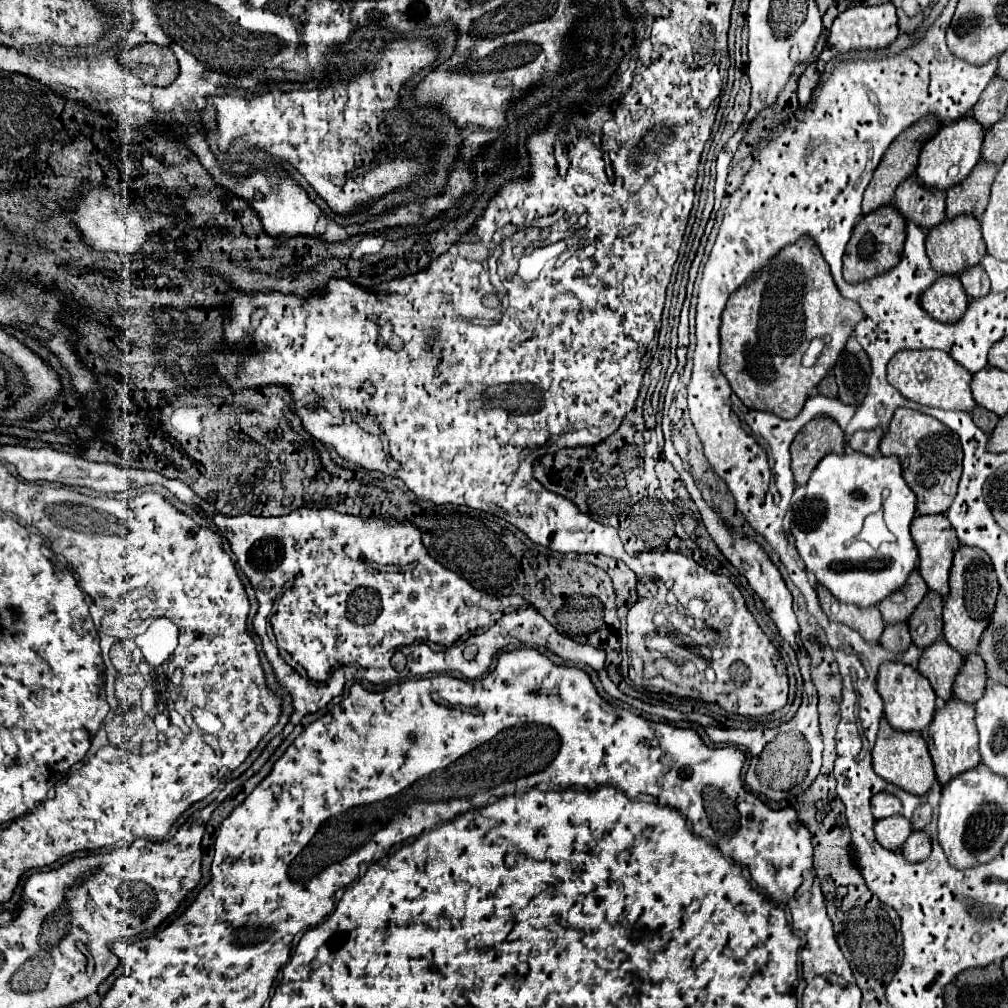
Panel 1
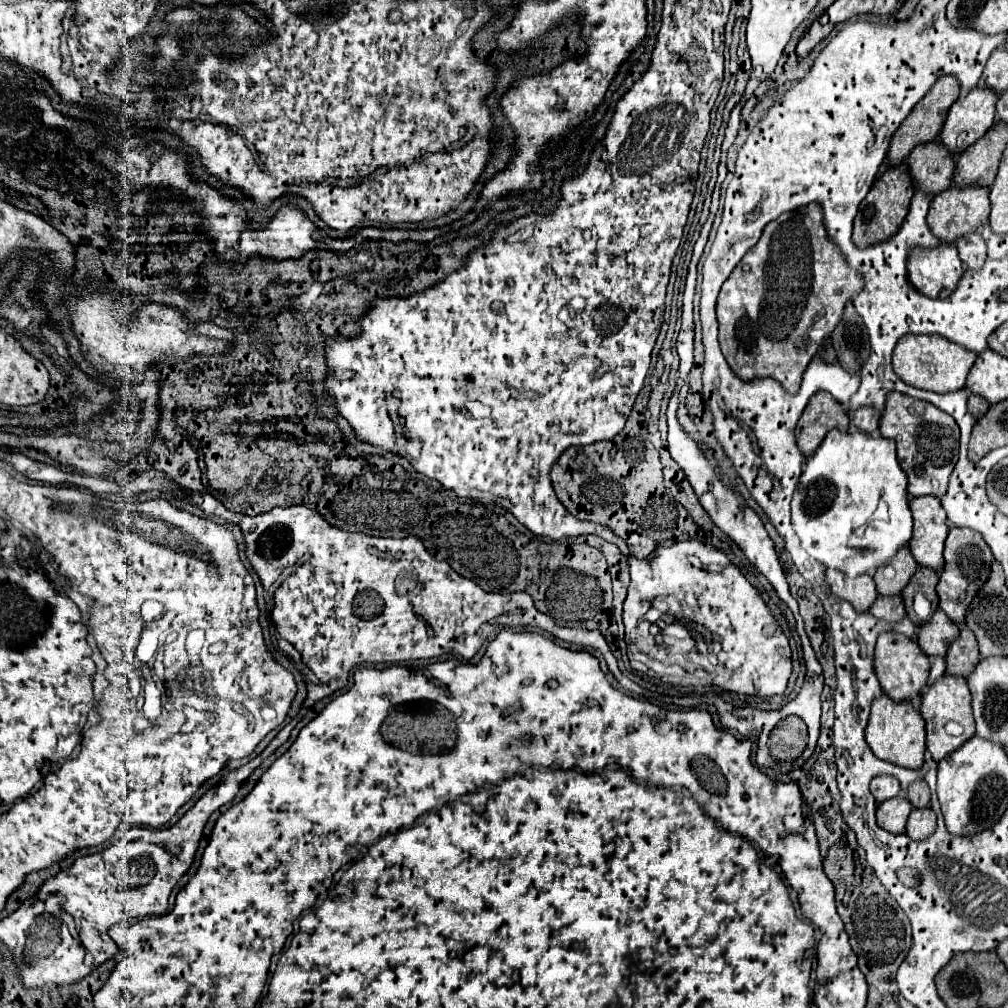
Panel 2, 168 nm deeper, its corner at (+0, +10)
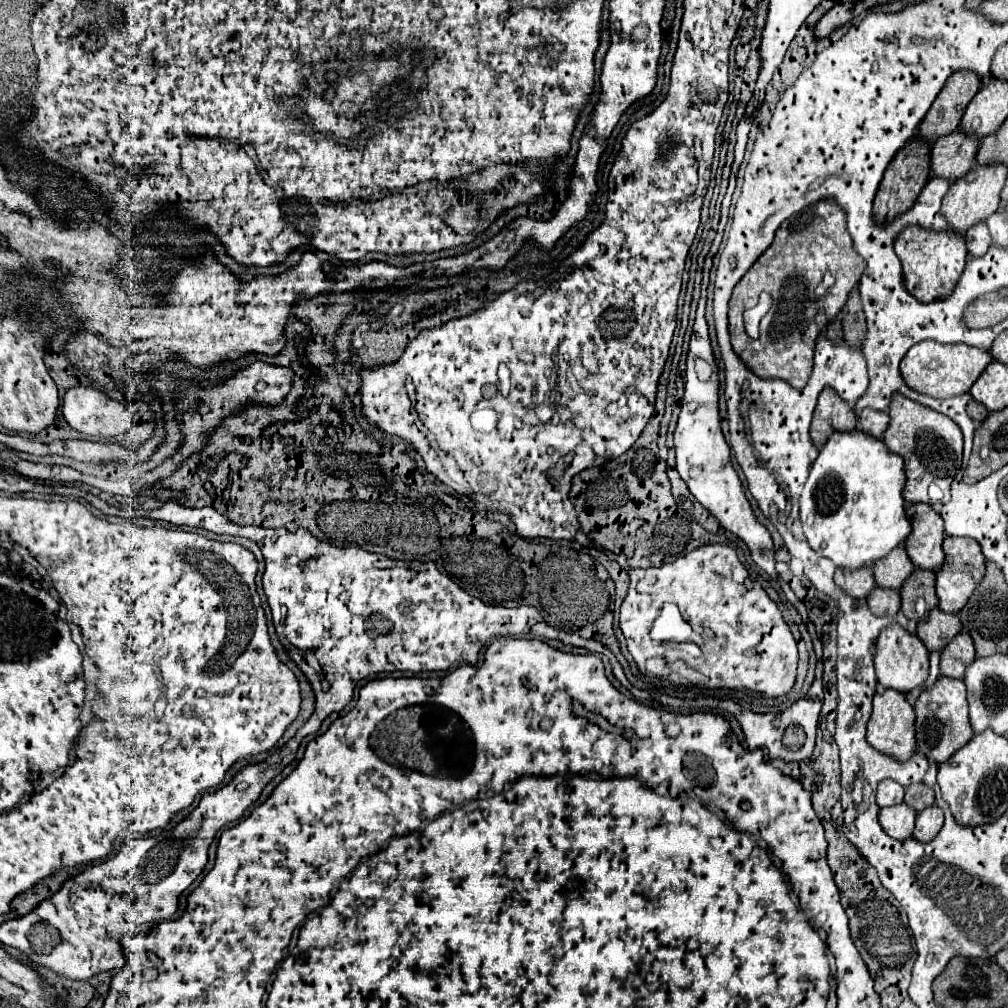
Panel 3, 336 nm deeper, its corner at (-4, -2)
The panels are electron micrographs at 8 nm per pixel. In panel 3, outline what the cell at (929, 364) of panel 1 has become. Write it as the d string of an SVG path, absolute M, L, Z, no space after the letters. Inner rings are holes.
M925 340L915 344L901 360L901 376L907 386L919 394L927 394L933 398L951 398L969 392L973 382L991 360L991 352L975 350L967 344L939 344L935 340Z

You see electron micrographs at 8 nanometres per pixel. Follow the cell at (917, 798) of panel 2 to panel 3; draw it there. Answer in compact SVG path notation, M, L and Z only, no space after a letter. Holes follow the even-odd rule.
M911 784L905 788L905 804L909 804L911 808L915 808L917 812L921 812L927 806L933 806L935 802L935 794L929 786L925 784Z

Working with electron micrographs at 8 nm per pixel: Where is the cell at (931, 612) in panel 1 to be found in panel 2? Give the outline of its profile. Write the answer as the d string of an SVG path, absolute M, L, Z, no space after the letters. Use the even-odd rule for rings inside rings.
M919 568L915 572L915 576L911 578L911 582L905 586L907 590L903 590L903 602L905 602L905 610L907 610L907 616L913 624L919 624L917 616L915 616L915 610L913 610L913 596L915 592L935 592L935 586L939 582L939 576L935 574L935 570L931 568Z

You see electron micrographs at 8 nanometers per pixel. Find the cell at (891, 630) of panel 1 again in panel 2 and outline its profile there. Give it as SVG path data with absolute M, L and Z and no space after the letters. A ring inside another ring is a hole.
M877 596L875 604L871 606L869 610L875 618L879 620L885 620L885 622L899 622L905 614L905 608L903 608L903 598L901 596L895 596L895 598L889 598L889 596Z

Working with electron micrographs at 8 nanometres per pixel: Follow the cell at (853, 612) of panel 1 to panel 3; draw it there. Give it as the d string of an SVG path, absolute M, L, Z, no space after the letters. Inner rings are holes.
M867 566L863 570L839 570L837 568L835 584L841 586L853 598L865 598L875 586L873 570Z

